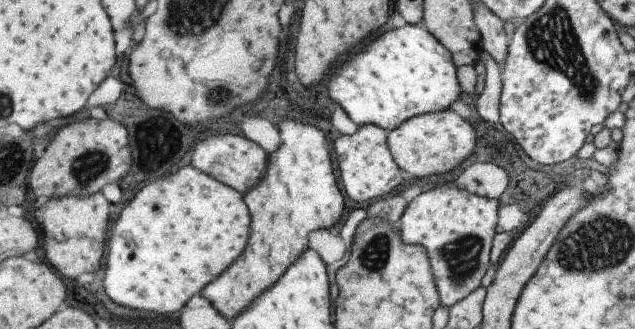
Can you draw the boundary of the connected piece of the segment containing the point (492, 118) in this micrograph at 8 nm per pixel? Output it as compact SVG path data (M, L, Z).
M483 51L482 59L485 62L485 74L483 75L485 80L482 93L478 95L476 109L486 121L491 124L499 123L501 67L486 51Z

